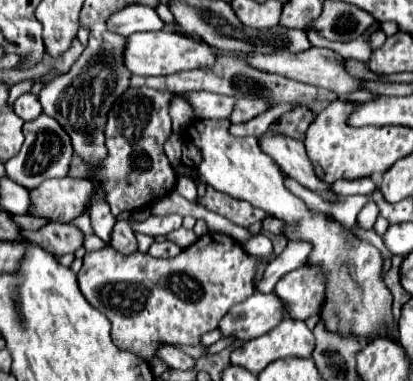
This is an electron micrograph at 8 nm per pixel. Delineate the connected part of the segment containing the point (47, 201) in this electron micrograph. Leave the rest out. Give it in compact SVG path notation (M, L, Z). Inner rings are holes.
M49 179L43 181L37 189L29 191L31 209L29 215L43 217L47 221L71 223L77 215L83 213L83 207L93 191L93 183L87 179Z

